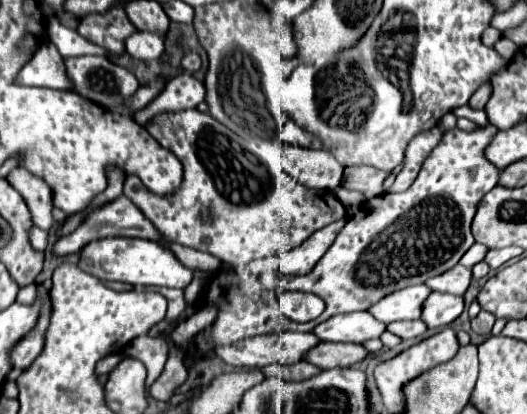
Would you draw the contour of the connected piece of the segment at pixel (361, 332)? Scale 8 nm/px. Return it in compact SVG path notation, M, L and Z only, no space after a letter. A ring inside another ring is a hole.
M368 311L362 313L350 313L350 315L338 315L338 317L330 317L328 321L320 323L314 329L314 335L320 337L320 341L348 341L348 343L364 343L368 339L378 339L382 333L386 331L386 325L380 323L378 319L374 319L374 315L370 315Z

